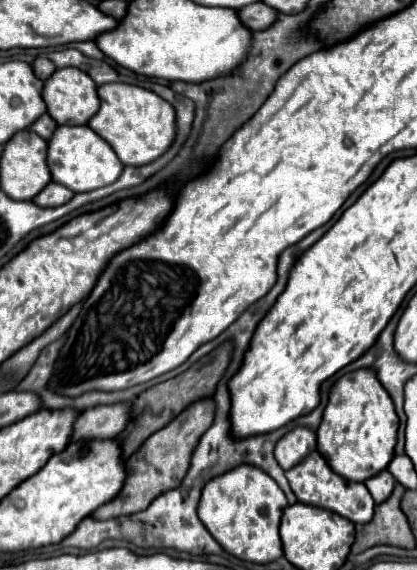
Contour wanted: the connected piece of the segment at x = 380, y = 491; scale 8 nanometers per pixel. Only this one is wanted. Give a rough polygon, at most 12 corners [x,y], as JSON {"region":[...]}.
{"region":[[386,469],[366,481],[376,505],[386,501],[396,483]]}

